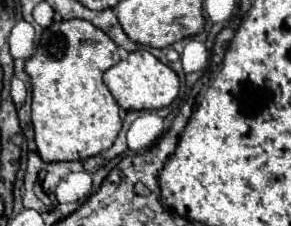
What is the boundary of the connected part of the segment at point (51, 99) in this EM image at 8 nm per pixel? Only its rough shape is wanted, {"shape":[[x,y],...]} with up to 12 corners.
{"shape":[[84,19],[44,29],[24,71],[44,161],[112,147],[102,75],[118,47]]}

